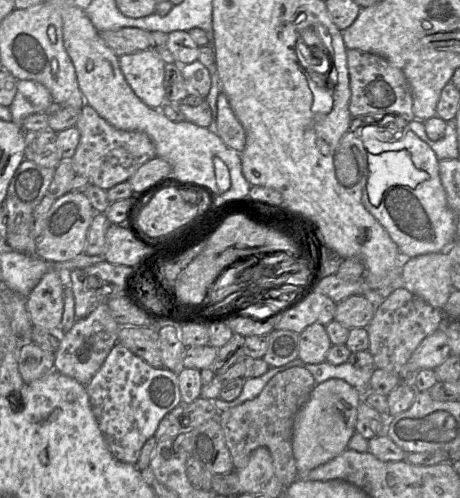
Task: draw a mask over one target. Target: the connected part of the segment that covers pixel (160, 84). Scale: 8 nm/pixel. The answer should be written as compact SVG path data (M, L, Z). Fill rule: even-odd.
M154 49L119 56L119 66L130 88L150 108L157 108L166 97L165 62Z

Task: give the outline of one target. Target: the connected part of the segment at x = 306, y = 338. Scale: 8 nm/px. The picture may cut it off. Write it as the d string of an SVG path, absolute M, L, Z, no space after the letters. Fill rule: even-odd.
M311 324L299 334L298 358L308 364L322 363L331 346L326 326Z

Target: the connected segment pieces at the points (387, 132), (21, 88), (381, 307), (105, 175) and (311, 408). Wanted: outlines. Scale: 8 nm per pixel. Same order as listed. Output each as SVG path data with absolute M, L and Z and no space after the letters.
M368 114L352 118L348 131L361 140L396 142L404 136L407 126L408 122L399 115Z
M18 80L15 98L8 107L12 122L22 127L22 123L31 114L42 113L53 102L49 90L34 80Z
M404 287L377 302L375 314L367 326L369 348L374 366L397 374L424 338L435 332L444 315Z
M84 105L75 127L79 130L80 140L71 163L76 175L86 177L90 184L108 190L116 184L126 182L147 161L157 156L153 142L141 131L120 130L109 124L91 106Z
M333 378L315 385L293 423L292 450L299 474L327 463L348 449L348 443L356 432L357 411L361 401L362 392L344 380Z

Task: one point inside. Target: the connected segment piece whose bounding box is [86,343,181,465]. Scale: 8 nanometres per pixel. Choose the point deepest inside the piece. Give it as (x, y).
(129, 398)

